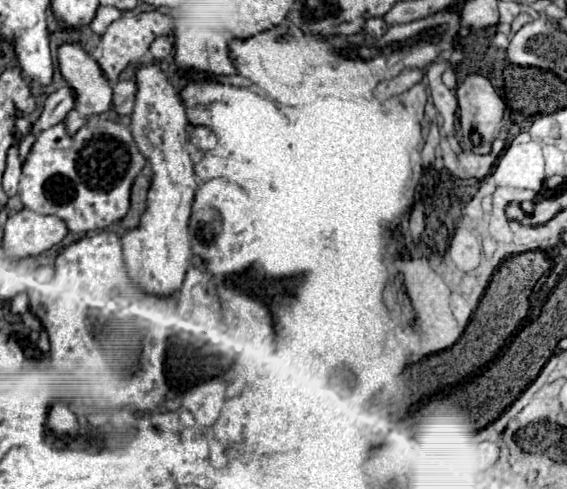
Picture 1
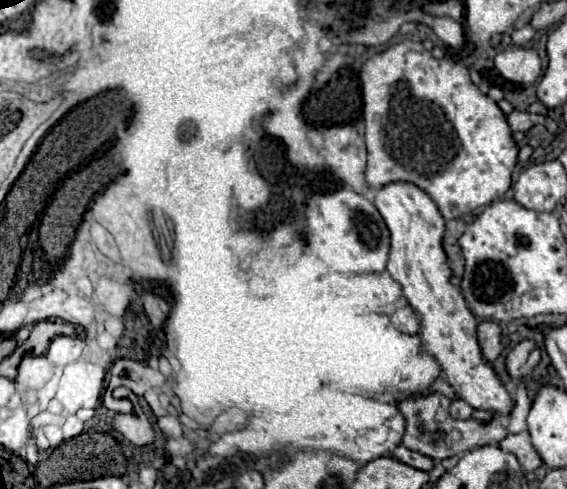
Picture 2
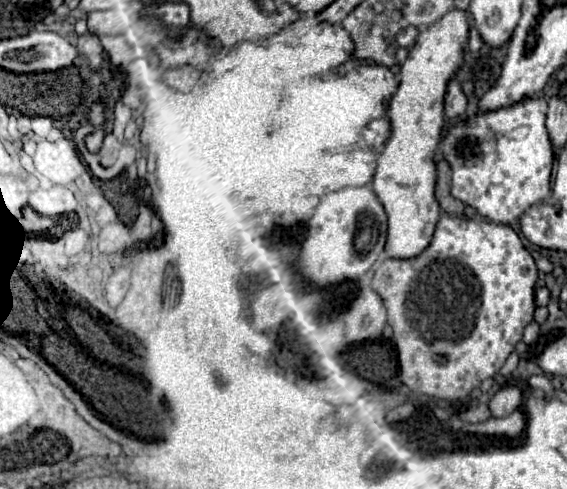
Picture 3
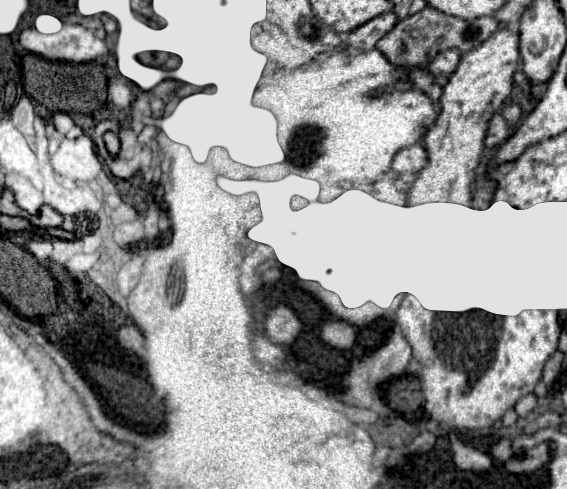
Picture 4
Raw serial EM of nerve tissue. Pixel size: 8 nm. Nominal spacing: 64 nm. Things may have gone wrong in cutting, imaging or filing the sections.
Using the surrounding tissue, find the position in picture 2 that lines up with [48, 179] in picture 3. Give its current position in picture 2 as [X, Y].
[68, 374]

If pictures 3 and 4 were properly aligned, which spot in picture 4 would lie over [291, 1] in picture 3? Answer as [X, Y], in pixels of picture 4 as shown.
[327, 26]

